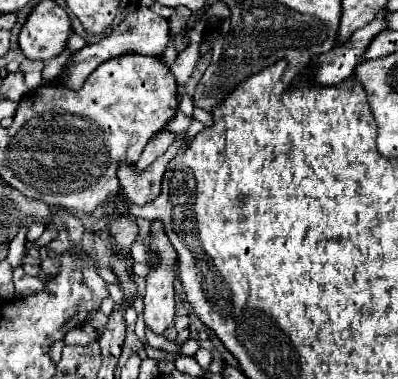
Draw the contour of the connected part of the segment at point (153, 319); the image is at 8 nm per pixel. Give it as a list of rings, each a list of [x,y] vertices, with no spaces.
[[[152,222],[150,250],[160,258],[160,262],[146,276],[144,292],[144,322],[154,334],[164,334],[174,322],[174,258],[176,250],[168,242],[162,224]]]

